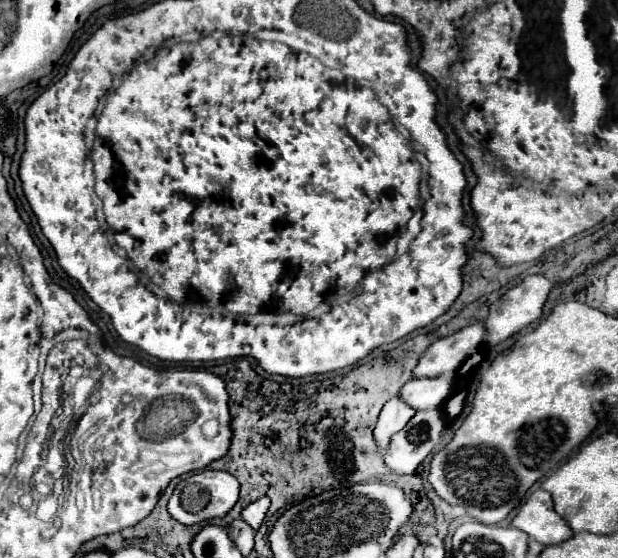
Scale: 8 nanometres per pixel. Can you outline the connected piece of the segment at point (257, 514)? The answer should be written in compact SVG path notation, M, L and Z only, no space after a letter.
M260 497L258 501L250 503L250 505L242 511L242 519L244 519L254 531L258 531L258 529L260 529L260 523L262 523L266 511L268 511L268 507L270 507L270 499L268 499L268 497Z

